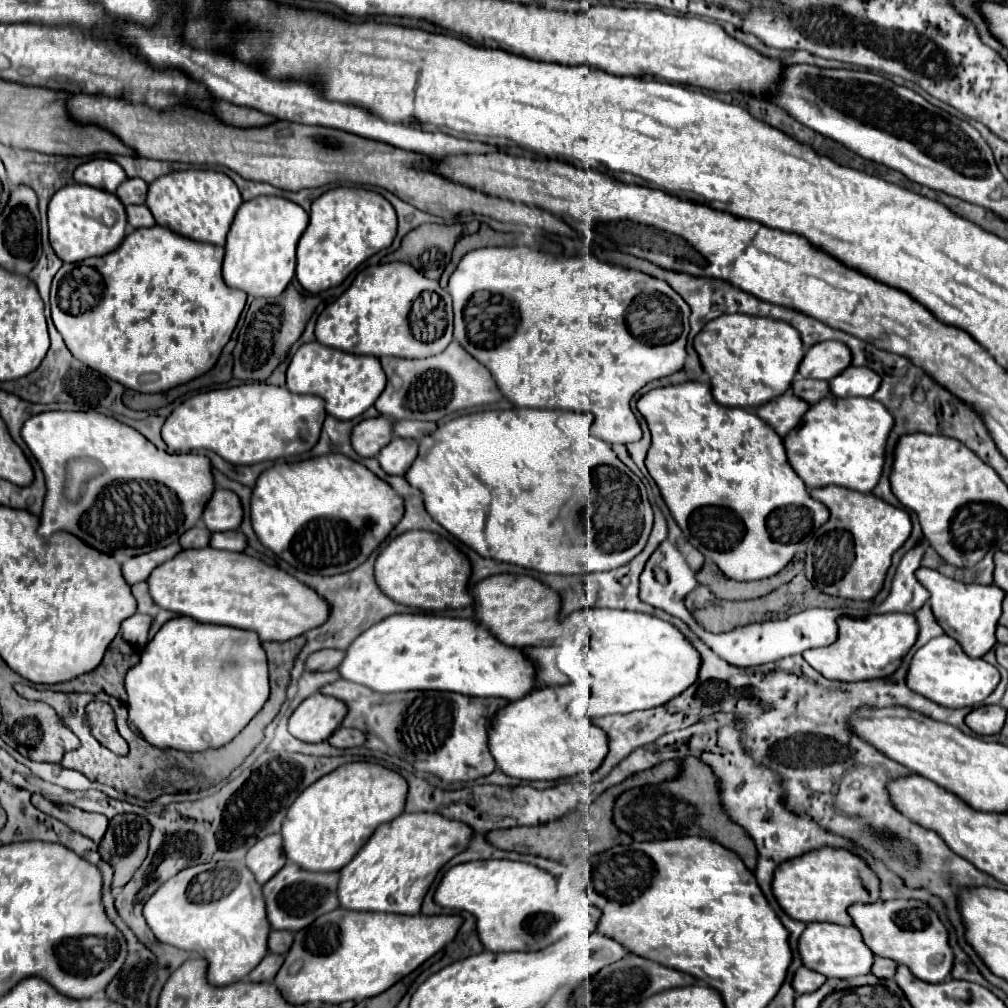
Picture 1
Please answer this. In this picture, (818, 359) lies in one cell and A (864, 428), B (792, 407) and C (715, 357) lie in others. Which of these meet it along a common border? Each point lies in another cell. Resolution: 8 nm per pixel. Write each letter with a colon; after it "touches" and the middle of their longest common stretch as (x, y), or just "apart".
A: apart
B: apart
C: touches (800, 361)

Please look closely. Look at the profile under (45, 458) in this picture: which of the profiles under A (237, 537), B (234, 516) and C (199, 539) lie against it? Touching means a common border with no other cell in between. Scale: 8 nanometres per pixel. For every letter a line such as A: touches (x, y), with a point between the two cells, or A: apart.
A: apart
B: touches (206, 505)
C: touches (188, 529)

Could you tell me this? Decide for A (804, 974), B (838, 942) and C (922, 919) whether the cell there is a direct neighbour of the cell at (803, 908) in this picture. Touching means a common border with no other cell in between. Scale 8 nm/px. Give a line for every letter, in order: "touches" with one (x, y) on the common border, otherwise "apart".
A: apart
B: touches (830, 922)
C: touches (857, 902)

